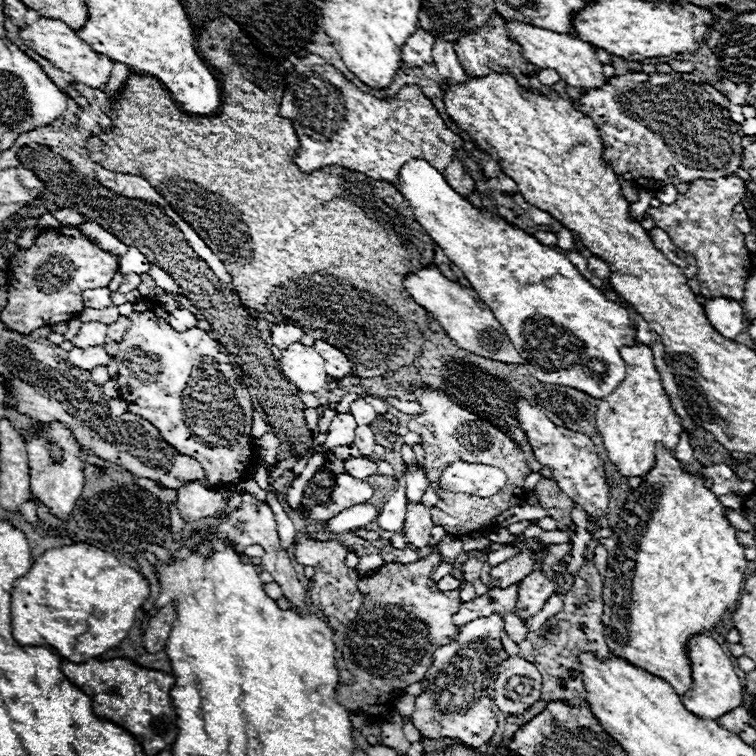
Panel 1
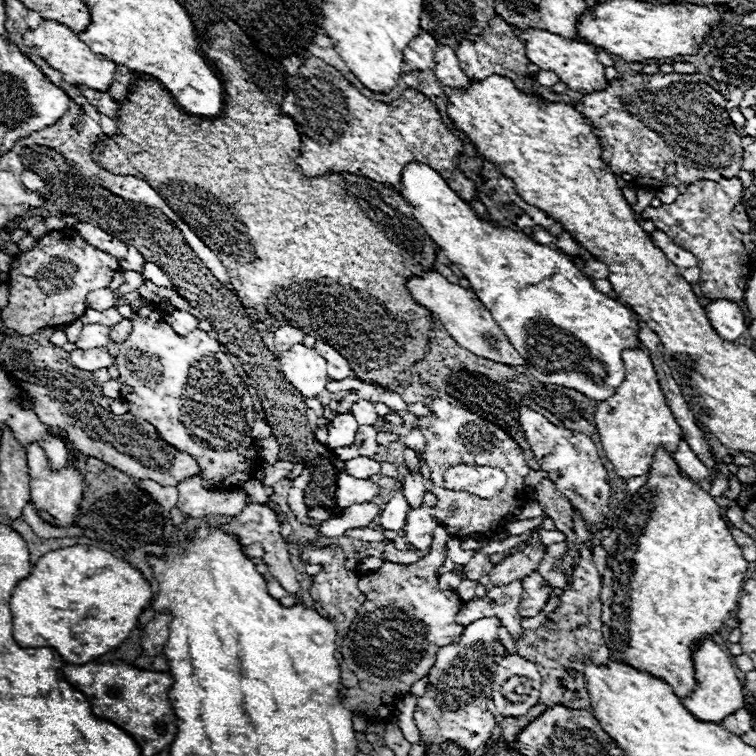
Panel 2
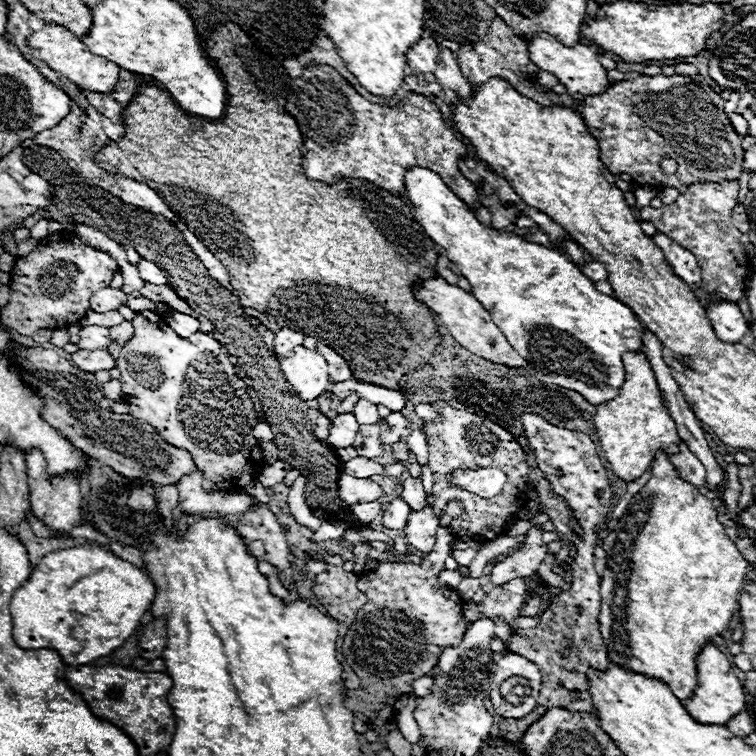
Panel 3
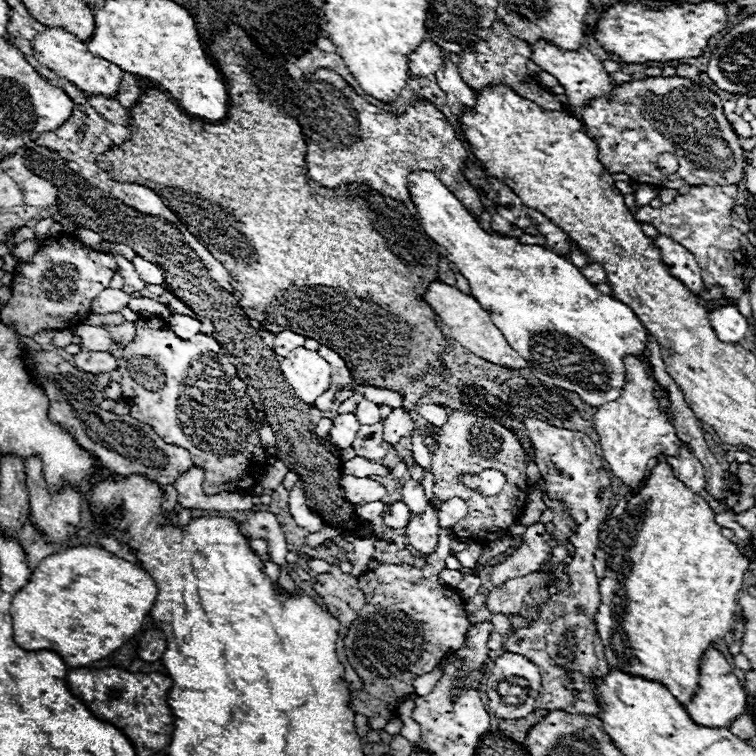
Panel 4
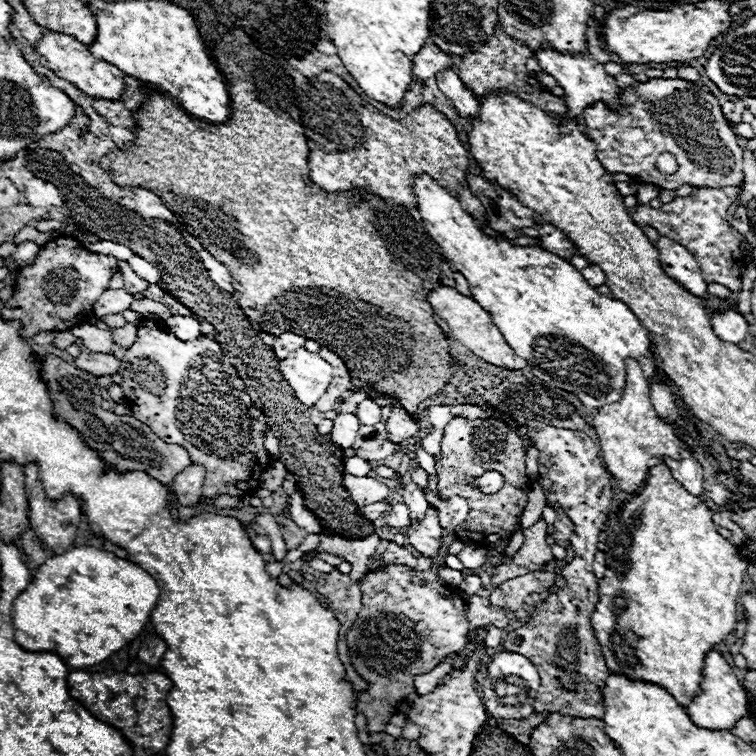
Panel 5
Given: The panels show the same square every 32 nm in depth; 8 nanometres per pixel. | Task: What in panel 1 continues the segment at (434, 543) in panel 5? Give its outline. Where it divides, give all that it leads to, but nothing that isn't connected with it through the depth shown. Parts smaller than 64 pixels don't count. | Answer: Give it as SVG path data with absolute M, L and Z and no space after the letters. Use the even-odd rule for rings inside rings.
M414 502L406 504L406 522L404 522L404 536L408 540L408 544L414 544L416 548L424 548L430 546L430 530L434 526L432 516L430 516L430 508Z

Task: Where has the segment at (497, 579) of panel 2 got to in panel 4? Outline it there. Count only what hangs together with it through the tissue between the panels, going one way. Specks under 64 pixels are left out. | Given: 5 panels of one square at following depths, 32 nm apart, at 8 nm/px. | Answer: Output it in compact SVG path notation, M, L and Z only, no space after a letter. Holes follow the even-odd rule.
M532 524L526 534L524 540L520 544L518 550L514 550L504 562L496 564L492 568L492 584L498 586L510 578L518 578L518 576L526 576L532 572L540 570L540 564L552 556L550 546L544 542L544 524Z

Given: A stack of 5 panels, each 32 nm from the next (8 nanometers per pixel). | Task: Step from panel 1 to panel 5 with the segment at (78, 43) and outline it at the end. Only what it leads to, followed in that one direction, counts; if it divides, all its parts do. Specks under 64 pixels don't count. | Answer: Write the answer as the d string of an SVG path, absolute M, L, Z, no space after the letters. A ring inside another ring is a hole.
M48 30L38 44L34 46L38 54L38 62L46 68L50 68L58 78L68 80L74 84L78 90L88 94L90 98L104 98L104 100L120 100L120 94L124 92L124 72L118 70L114 64L108 64L104 60L94 58L88 48L78 42L74 36L64 34L64 32L52 32Z

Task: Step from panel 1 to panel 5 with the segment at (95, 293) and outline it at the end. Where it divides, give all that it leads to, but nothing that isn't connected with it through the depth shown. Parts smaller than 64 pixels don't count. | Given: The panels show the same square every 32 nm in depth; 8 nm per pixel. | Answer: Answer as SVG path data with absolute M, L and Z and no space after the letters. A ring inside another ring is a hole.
M104 290L100 298L94 302L94 314L96 316L106 316L106 314L120 314L130 308L132 304L132 294L126 290Z

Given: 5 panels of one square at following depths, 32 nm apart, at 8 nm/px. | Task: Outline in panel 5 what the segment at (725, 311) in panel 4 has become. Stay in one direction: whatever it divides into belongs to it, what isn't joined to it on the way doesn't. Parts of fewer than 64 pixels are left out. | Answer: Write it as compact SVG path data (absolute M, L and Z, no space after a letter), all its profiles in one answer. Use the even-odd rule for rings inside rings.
M726 308L726 310L716 310L710 314L710 322L712 322L712 328L714 328L714 334L722 340L722 342L730 342L730 344L738 344L742 342L746 336L748 336L748 322L746 318L732 310L732 308Z

